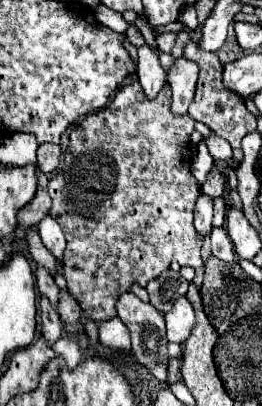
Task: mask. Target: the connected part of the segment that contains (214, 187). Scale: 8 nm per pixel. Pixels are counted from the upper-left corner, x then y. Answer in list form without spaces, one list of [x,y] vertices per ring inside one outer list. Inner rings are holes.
[[[213,166],[213,170],[209,172],[207,176],[207,182],[201,186],[201,192],[209,198],[219,198],[223,196],[223,190],[225,190],[225,178],[221,176],[221,172]]]

